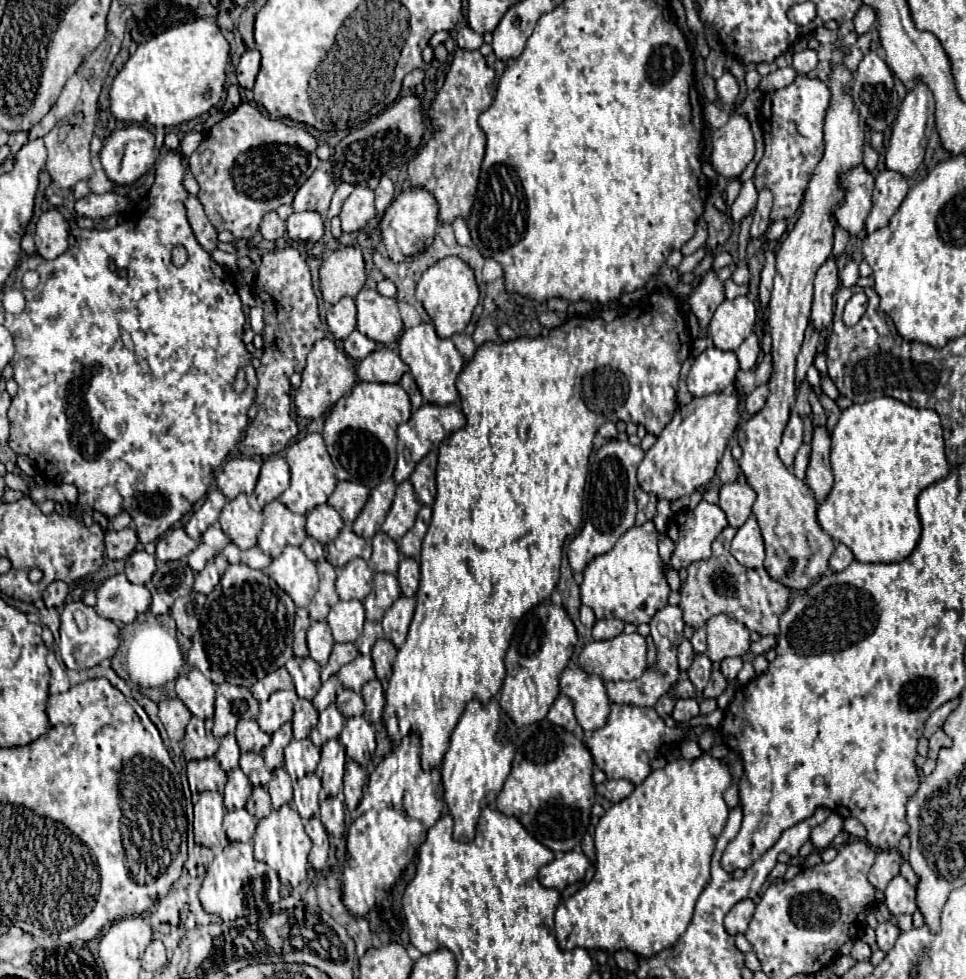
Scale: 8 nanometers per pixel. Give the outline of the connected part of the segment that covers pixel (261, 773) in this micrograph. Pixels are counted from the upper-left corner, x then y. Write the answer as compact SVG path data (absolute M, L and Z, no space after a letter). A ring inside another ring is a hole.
M242 753L239 765L254 786L265 785L271 779L271 772L266 768L261 754Z

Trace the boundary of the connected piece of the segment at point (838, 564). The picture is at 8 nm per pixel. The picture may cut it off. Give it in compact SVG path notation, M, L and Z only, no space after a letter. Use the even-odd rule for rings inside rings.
M837 543L837 549L835 549L829 565L831 565L833 571L843 571L843 569L847 569L847 565L851 565L853 559L855 559L855 557L853 557L851 549L845 547L843 543Z

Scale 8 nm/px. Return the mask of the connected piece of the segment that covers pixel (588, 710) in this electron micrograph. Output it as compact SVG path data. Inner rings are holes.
M567 667L559 679L561 693L575 703L575 717L585 731L599 729L609 717L609 697L603 677Z

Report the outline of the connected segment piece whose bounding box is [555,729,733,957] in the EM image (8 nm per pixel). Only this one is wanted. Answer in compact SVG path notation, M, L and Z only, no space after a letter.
M707 729L699 737L699 747L703 751L699 759L675 759L663 769L651 771L651 775L641 785L637 785L629 797L611 805L611 809L607 809L607 813L601 817L595 831L595 877L573 897L561 901L555 913L557 941L563 951L575 947L609 951L629 949L637 955L653 957L659 951L673 947L675 941L685 933L695 901L711 879L711 855L729 815L723 793L733 781L727 763L711 755L713 729Z

